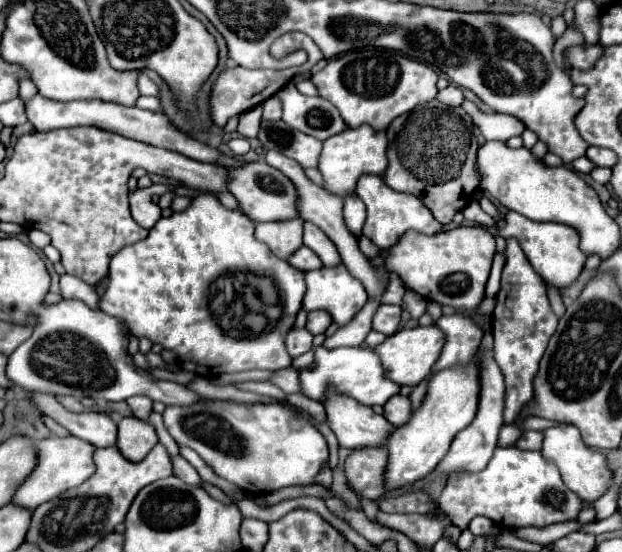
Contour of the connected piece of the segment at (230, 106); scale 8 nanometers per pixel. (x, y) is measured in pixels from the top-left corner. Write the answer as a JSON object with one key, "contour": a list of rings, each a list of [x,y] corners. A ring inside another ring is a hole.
{"contour":[[[311,47],[307,49],[309,53],[309,61],[301,67],[291,67],[291,69],[281,69],[281,71],[275,71],[275,69],[245,69],[245,67],[233,67],[233,69],[225,69],[217,81],[213,83],[211,87],[211,95],[209,95],[209,115],[211,115],[211,121],[219,127],[225,127],[227,119],[237,115],[237,113],[243,113],[255,105],[261,105],[265,99],[273,97],[283,85],[287,85],[287,81],[297,75],[297,73],[303,73],[303,71],[309,71],[323,55],[317,47]]]}

